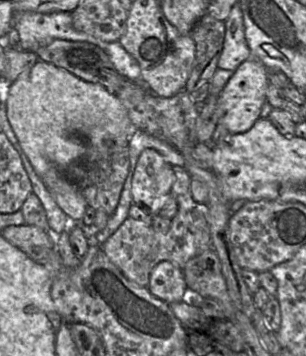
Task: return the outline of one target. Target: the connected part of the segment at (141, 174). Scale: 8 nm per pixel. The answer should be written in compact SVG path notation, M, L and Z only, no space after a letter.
M145 149L137 162L132 179L132 201L154 216L165 205L175 181L173 166L155 149Z

